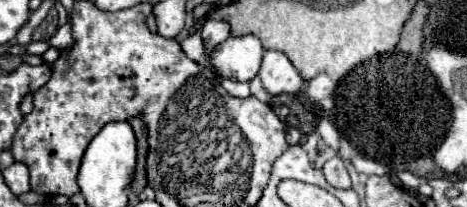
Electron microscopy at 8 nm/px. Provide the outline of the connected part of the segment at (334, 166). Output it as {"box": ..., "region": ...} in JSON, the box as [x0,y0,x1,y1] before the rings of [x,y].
{"box":[323,155,351,189],"region":[[[337,155],[333,159],[329,159],[325,165],[323,165],[323,175],[325,179],[337,187],[337,189],[351,189],[351,179],[349,179],[349,171],[343,163],[343,159]]]}

